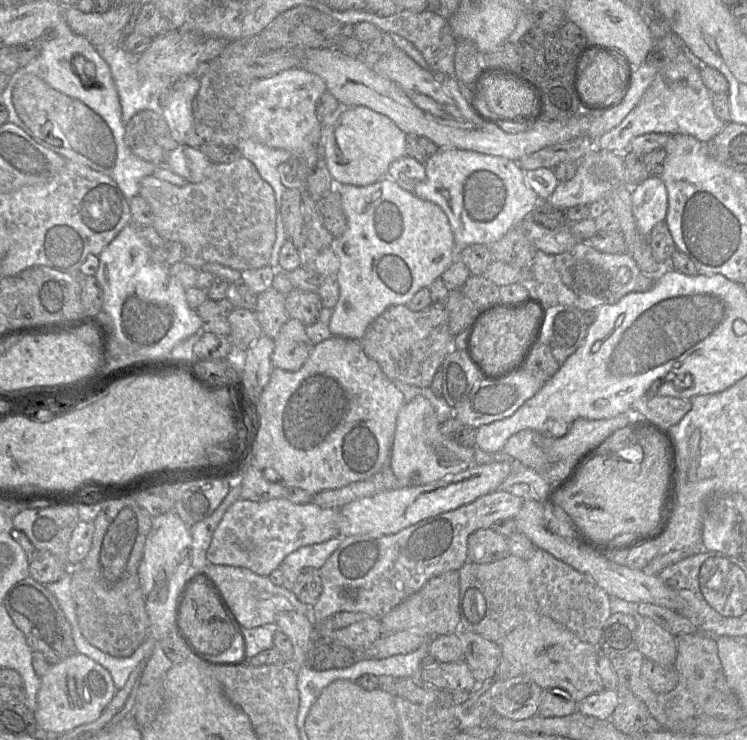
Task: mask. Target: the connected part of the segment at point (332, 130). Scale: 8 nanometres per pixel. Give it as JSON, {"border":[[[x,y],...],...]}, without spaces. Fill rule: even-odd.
{"border":[[[364,106],[343,107],[338,115],[322,118],[322,156],[336,185],[367,186],[388,177],[390,164],[406,155],[406,139],[406,133],[390,118]]]}

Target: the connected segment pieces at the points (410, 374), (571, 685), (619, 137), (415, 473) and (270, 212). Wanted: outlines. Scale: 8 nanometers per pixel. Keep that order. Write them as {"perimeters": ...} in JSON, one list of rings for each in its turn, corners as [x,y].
{"perimeters":[[[[395,305],[387,308],[369,325],[359,343],[390,380],[430,388],[435,373],[453,348],[453,335],[449,331],[449,316],[445,307],[430,305],[421,311],[412,311],[407,305]]],[[[538,615],[518,626],[500,642],[504,657],[514,658],[522,665],[522,674],[534,681],[543,691],[563,690],[581,703],[592,694],[605,689],[598,671],[602,653],[600,646],[582,641],[573,632],[552,618]]],[[[675,33],[656,40],[655,55],[661,56],[661,68],[638,104],[627,116],[596,142],[596,148],[617,153],[629,150],[630,142],[637,136],[656,132],[667,135],[690,135],[701,142],[709,142],[725,127],[713,109],[713,93],[705,86],[700,75],[700,64],[690,49]]],[[[421,395],[415,396],[400,409],[397,416],[389,466],[402,486],[434,483],[444,477],[467,470],[472,465],[478,465],[474,463],[475,447],[463,447],[453,441],[452,438],[444,436],[440,432],[440,424],[433,406],[429,400]]],[[[244,157],[231,163],[211,163],[208,175],[199,183],[177,186],[145,176],[140,183],[139,195],[151,206],[154,215],[153,226],[166,241],[178,241],[185,247],[183,261],[195,268],[206,263],[218,263],[229,268],[244,271],[269,265],[269,259],[276,239],[276,209],[273,188],[262,179],[255,165]]]]}

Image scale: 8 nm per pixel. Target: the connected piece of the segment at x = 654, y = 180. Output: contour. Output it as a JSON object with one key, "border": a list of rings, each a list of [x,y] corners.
{"border":[[[650,175],[640,184],[630,188],[637,228],[647,238],[657,223],[665,221],[668,207],[666,186],[660,176]]]}

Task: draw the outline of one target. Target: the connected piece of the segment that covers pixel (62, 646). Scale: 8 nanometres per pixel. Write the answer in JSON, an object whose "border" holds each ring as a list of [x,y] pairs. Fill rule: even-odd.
{"border":[[[31,576],[19,581],[3,599],[8,614],[23,632],[33,651],[41,652],[50,665],[57,664],[77,652],[72,637],[72,628],[54,595]]]}

